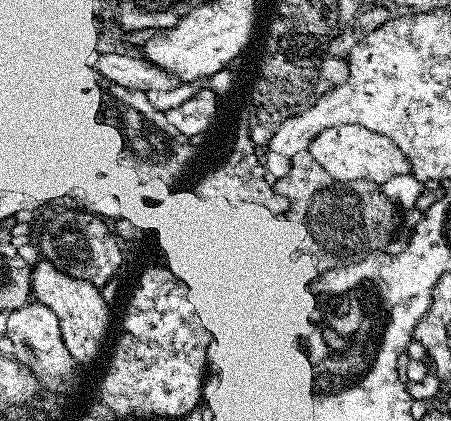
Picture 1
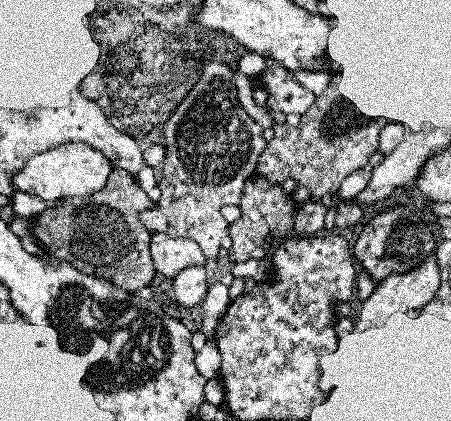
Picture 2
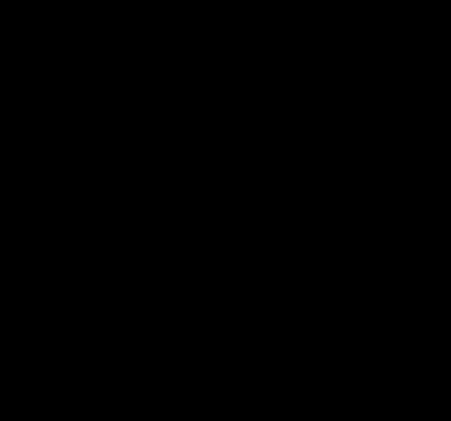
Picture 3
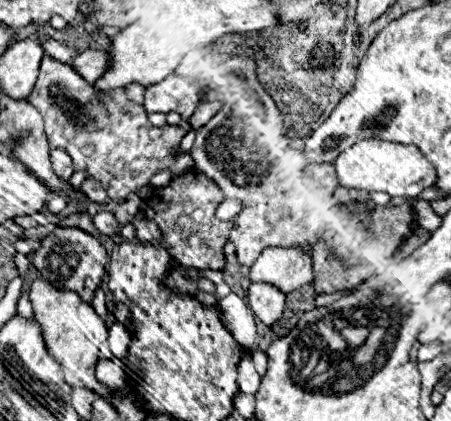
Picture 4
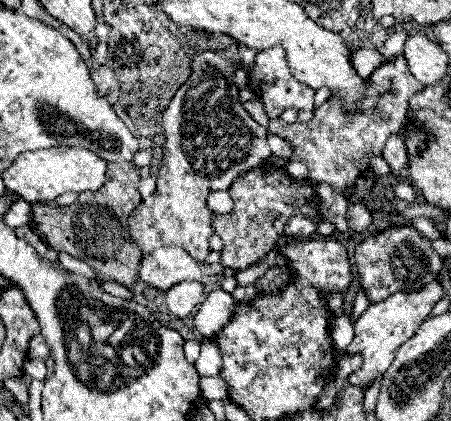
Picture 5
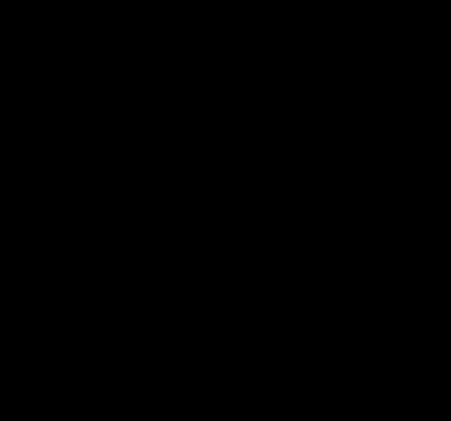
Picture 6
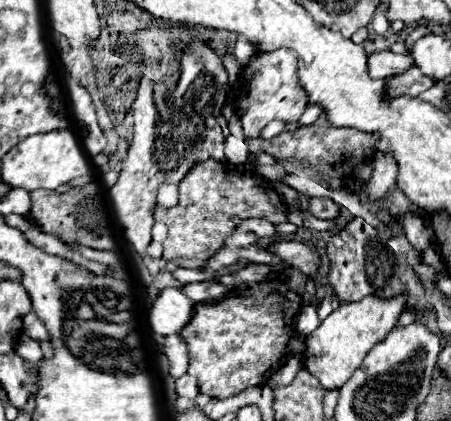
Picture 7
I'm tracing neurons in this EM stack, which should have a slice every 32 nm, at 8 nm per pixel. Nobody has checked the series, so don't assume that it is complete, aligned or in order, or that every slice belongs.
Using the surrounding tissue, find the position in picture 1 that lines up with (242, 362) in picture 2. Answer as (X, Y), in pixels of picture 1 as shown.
(184, 357)

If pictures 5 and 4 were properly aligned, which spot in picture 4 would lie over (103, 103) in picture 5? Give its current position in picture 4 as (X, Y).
(341, 102)

